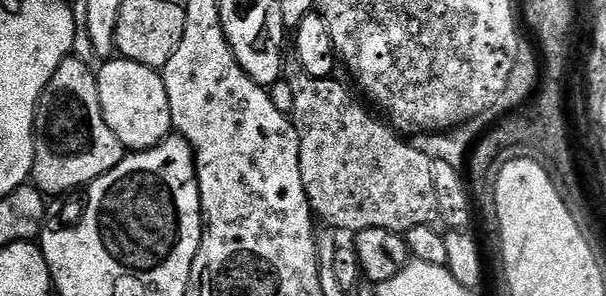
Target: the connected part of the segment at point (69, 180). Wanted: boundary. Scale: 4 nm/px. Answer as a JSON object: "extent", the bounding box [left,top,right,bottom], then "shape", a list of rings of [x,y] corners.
{"extent":[32,56,124,196],"shape":[[[75,56],[63,60],[52,80],[48,80],[34,113],[32,182],[47,196],[89,187],[100,176],[112,172],[124,157],[124,147],[104,120],[95,71],[88,67]]]}

